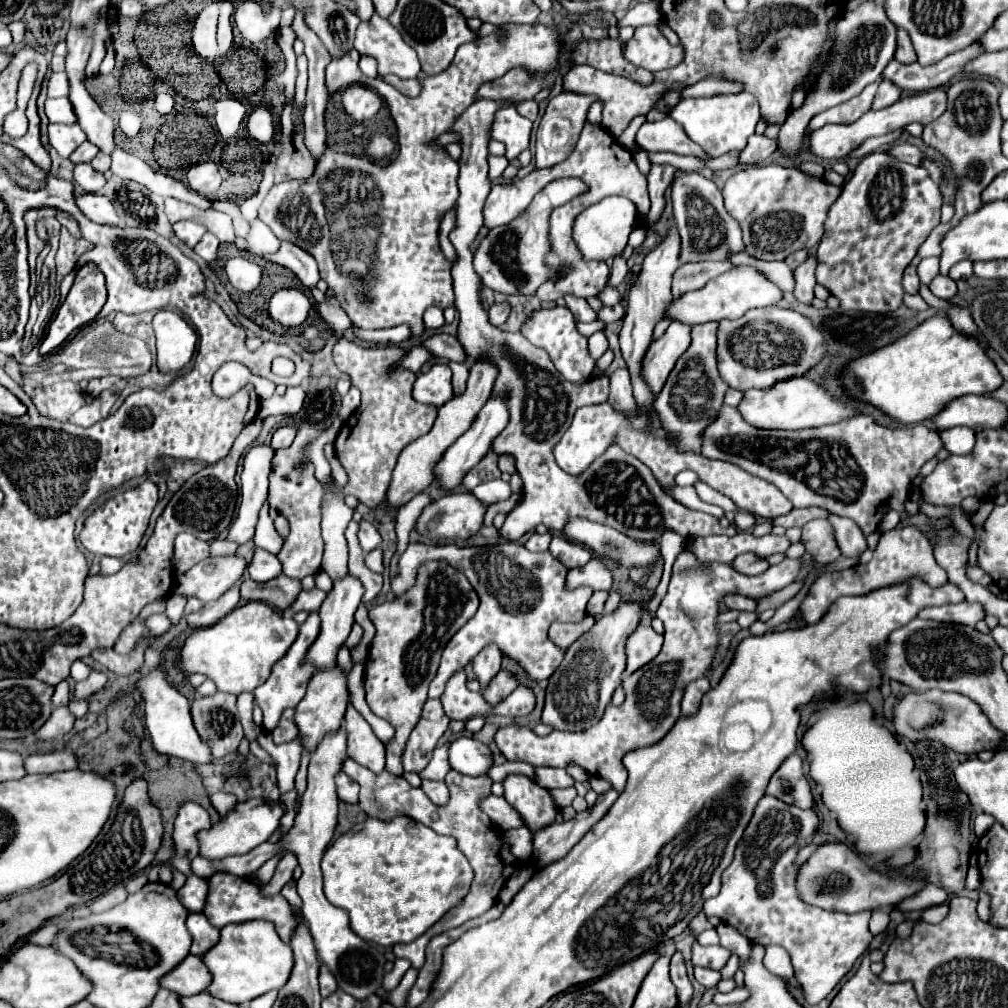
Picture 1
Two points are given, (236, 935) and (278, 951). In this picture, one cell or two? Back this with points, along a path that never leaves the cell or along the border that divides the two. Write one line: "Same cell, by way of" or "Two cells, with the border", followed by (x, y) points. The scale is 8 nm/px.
Same cell, by way of (243, 929)

